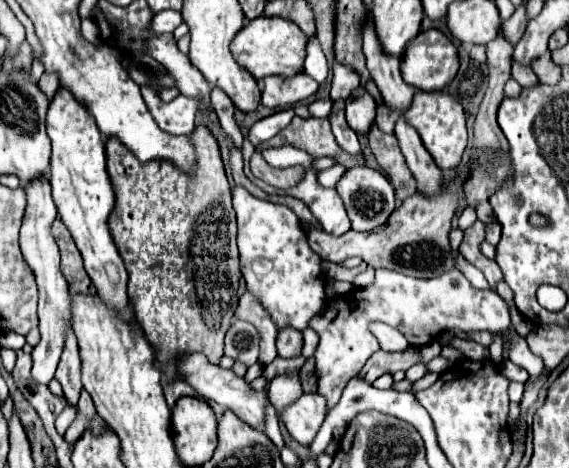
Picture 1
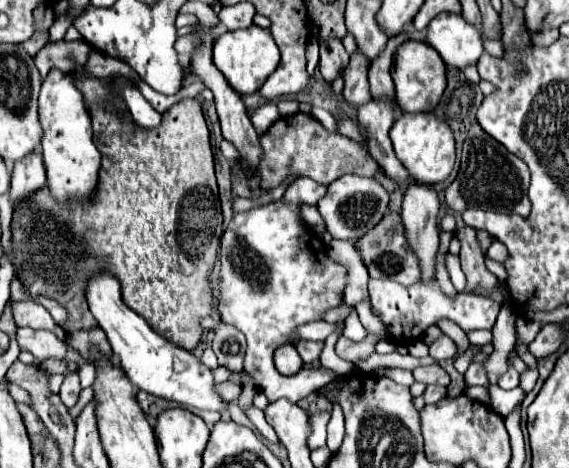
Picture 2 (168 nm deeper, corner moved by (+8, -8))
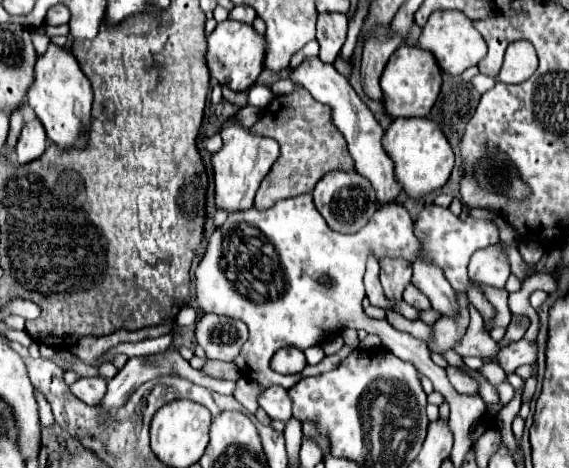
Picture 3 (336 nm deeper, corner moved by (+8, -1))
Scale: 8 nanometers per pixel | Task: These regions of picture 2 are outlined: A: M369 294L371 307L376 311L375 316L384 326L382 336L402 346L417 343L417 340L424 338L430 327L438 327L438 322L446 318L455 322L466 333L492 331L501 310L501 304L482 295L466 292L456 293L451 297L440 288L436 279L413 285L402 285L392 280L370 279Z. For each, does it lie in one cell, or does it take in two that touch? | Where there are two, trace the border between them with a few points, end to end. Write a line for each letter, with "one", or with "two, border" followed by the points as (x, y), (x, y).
A: one

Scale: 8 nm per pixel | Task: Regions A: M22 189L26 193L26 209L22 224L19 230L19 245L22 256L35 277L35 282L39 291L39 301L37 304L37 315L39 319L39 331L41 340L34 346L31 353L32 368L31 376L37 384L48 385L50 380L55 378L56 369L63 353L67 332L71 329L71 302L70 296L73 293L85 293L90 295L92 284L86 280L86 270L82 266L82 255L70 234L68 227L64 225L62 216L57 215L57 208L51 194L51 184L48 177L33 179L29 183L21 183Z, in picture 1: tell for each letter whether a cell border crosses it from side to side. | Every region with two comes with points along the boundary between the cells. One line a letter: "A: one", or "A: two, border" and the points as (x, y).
A: two, border (58, 216), (51, 223), (50, 231), (59, 251), (59, 268), (71, 294)

